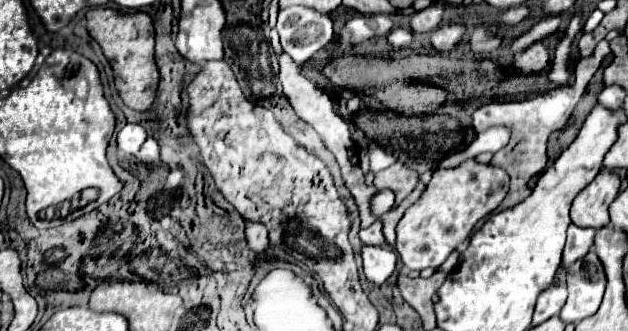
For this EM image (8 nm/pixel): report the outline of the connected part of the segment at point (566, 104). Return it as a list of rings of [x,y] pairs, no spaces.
[[[603,39],[596,46],[592,57],[580,58],[580,61],[576,63],[576,67],[572,71],[574,81],[570,85],[556,87],[556,89],[548,91],[546,95],[532,97],[524,103],[490,103],[490,105],[484,105],[484,107],[474,111],[472,117],[474,117],[474,129],[476,131],[484,131],[492,125],[512,127],[512,139],[510,139],[508,147],[498,151],[490,161],[492,165],[502,167],[510,175],[510,191],[508,191],[506,199],[502,201],[502,205],[498,207],[498,211],[508,209],[514,203],[518,205],[520,201],[524,201],[532,193],[532,189],[528,187],[528,181],[544,171],[544,161],[548,161],[548,157],[546,157],[546,139],[548,139],[548,135],[566,125],[566,121],[570,119],[576,103],[584,95],[590,77],[600,68],[606,55],[610,55],[610,45],[607,40]]]

